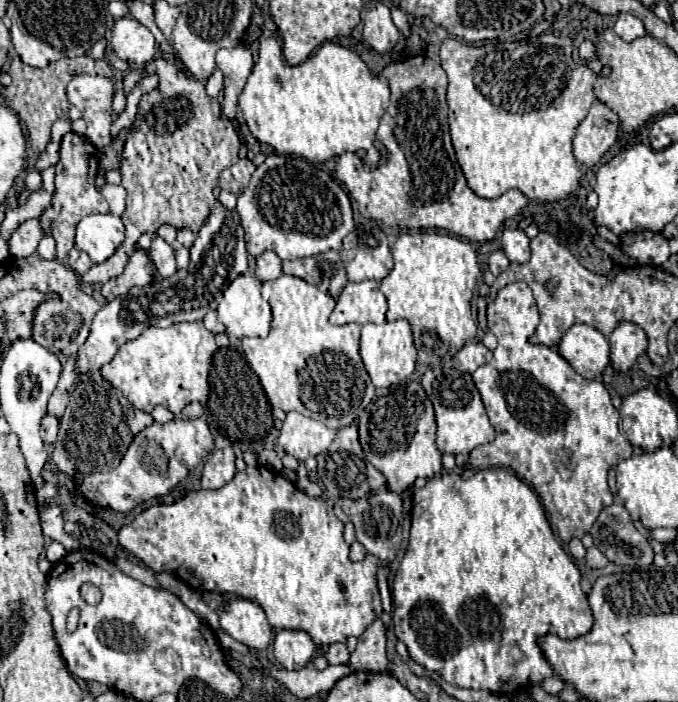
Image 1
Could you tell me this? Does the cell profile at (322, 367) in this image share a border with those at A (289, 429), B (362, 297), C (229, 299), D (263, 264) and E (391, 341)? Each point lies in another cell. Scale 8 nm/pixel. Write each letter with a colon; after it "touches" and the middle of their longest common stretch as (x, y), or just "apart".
A: touches (314, 418)
B: touches (336, 323)
C: touches (271, 318)
D: touches (273, 279)
E: touches (367, 373)

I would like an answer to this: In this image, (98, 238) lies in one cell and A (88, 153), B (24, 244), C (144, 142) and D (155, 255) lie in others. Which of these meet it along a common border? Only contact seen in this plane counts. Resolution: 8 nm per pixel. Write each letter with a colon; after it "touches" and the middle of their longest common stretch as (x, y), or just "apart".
A: touches (81, 219)
B: apart
C: touches (118, 247)
D: apart

